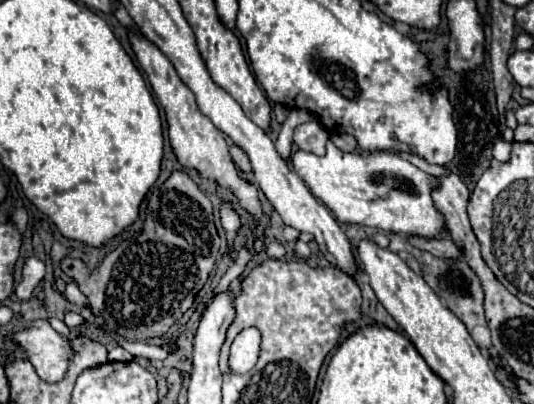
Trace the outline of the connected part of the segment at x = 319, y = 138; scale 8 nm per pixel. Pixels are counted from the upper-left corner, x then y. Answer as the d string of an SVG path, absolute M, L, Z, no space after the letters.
M311 120L311 122L305 122L305 124L295 128L293 140L295 140L295 146L299 150L323 156L327 138L329 138L329 132L325 130L325 126L319 120Z

